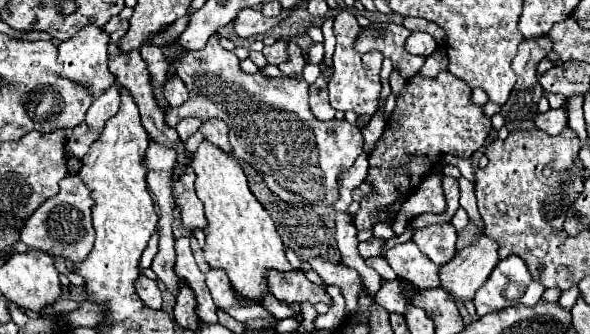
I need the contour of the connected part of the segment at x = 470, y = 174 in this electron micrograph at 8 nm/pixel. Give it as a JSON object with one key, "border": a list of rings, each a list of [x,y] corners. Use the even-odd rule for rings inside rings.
{"border":[[[446,154],[442,159],[440,164],[451,164],[455,167],[457,167],[462,176],[468,179],[470,182],[474,182],[475,178],[475,172],[472,168],[472,161],[471,159],[464,159],[464,158],[457,158],[454,156],[451,156],[449,154]]]}

